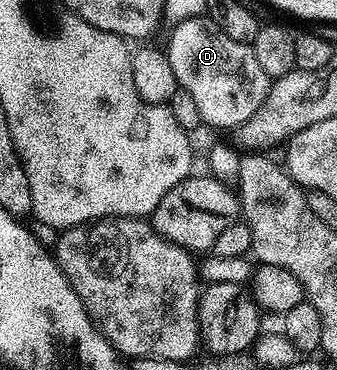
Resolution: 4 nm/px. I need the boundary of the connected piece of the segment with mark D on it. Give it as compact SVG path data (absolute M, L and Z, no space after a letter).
M200 17L197 19L186 19L174 24L170 28L171 36L167 39L165 50L169 57L169 65L173 65L173 73L177 77L180 88L193 102L197 104L197 113L201 113L203 123L211 127L231 127L238 129L257 109L261 109L261 101L265 101L267 91L271 88L272 80L268 79L265 69L257 62L257 53L249 43L233 41L225 32L212 23L210 18Z

